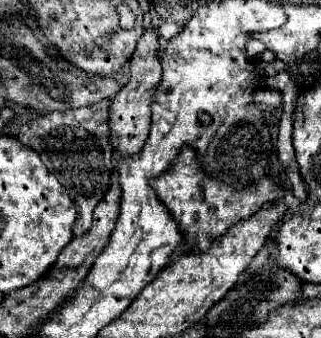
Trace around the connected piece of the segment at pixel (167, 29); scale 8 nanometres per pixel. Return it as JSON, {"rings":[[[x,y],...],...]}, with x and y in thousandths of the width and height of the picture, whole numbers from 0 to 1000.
{"rings":[[[502,65],[502,77],[495,77],[495,107],[502,107],[502,118],[526,118],[526,112],[539,112],[545,101],[558,101],[570,83],[576,83],[576,71]]]}

